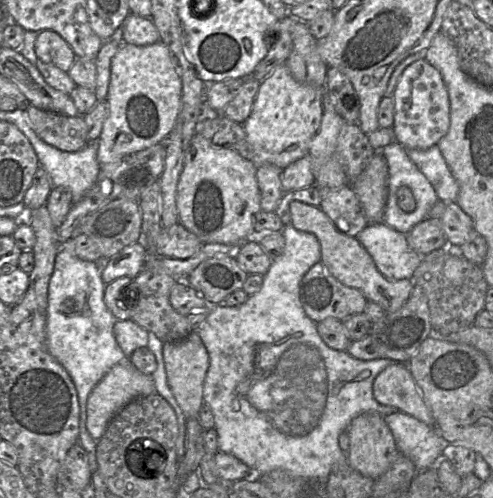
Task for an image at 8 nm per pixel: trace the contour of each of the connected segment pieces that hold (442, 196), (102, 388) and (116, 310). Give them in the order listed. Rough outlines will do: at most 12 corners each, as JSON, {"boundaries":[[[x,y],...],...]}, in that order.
{"boundaries":[[[438,146],[406,154],[439,200],[456,202],[459,185]],[[119,363],[91,391],[96,441],[132,400],[156,393],[152,375]],[[134,279],[106,285],[104,301],[117,320],[131,320],[138,305]]]}

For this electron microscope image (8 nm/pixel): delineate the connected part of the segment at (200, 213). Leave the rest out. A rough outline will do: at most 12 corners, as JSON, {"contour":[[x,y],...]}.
{"contour":[[196,133],[179,222],[239,247],[261,211],[257,167]]}

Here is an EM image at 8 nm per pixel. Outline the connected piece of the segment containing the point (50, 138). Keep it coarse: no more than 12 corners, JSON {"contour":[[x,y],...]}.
{"contour":[[26,105],[29,126],[46,144],[77,152],[88,143],[83,116]]}

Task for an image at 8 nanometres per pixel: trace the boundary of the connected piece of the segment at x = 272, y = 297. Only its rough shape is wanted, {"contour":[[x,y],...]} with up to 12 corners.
{"contour":[[284,251],[196,331],[219,452],[328,480],[339,436],[396,362],[334,350],[299,298],[321,261]]}

